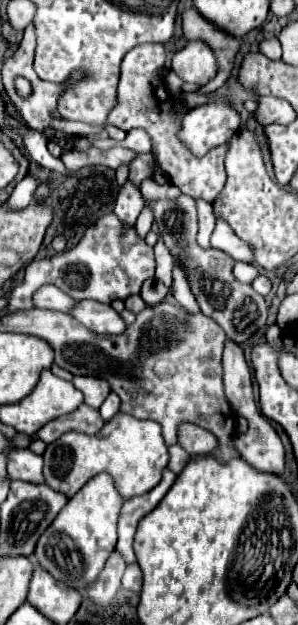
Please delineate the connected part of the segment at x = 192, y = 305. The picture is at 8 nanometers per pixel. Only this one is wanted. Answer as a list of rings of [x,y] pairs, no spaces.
[[[174,265],[174,299],[180,303],[180,307],[184,307],[188,313],[200,313],[200,307],[188,287],[184,269],[180,265]]]

